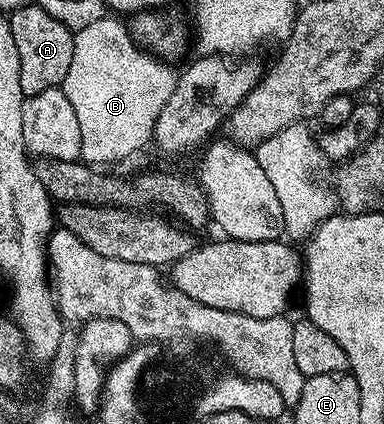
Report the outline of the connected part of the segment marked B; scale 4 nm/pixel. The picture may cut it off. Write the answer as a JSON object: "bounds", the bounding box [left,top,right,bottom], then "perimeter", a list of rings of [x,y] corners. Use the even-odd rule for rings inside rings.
{"bounds":[61,17,178,165],"perimeter":[[[107,17],[103,21],[79,29],[73,36],[73,52],[71,53],[71,69],[67,69],[67,77],[61,82],[61,91],[71,101],[75,109],[75,117],[79,120],[79,133],[83,136],[81,159],[90,165],[109,165],[120,159],[129,159],[136,151],[150,146],[155,129],[155,121],[159,113],[163,113],[163,105],[167,105],[171,93],[175,93],[178,72],[172,71],[168,62],[145,50],[133,37],[128,26],[117,17]]]}

